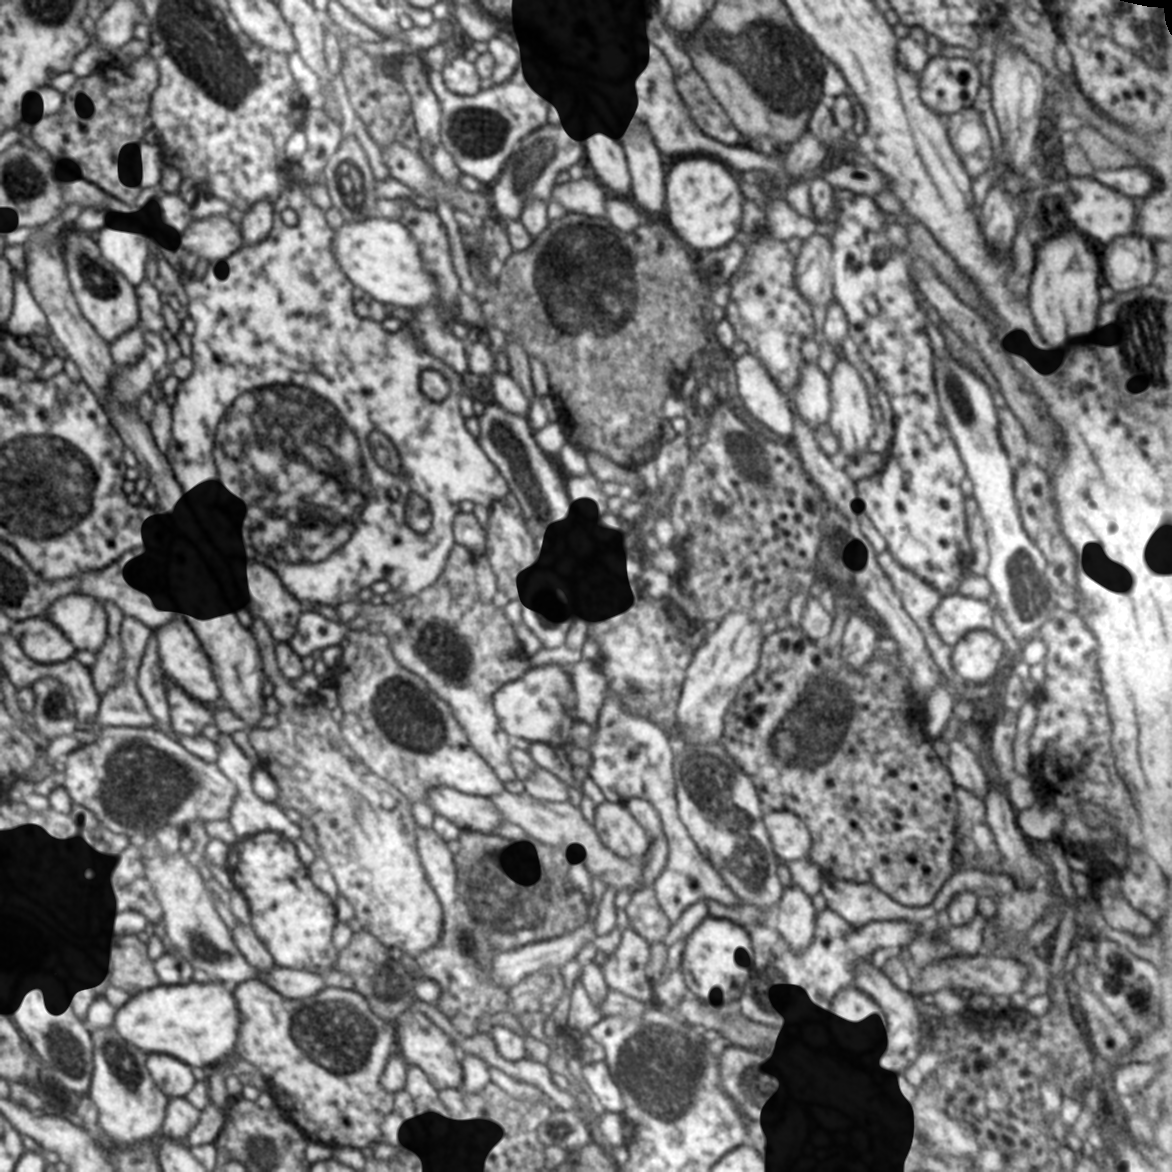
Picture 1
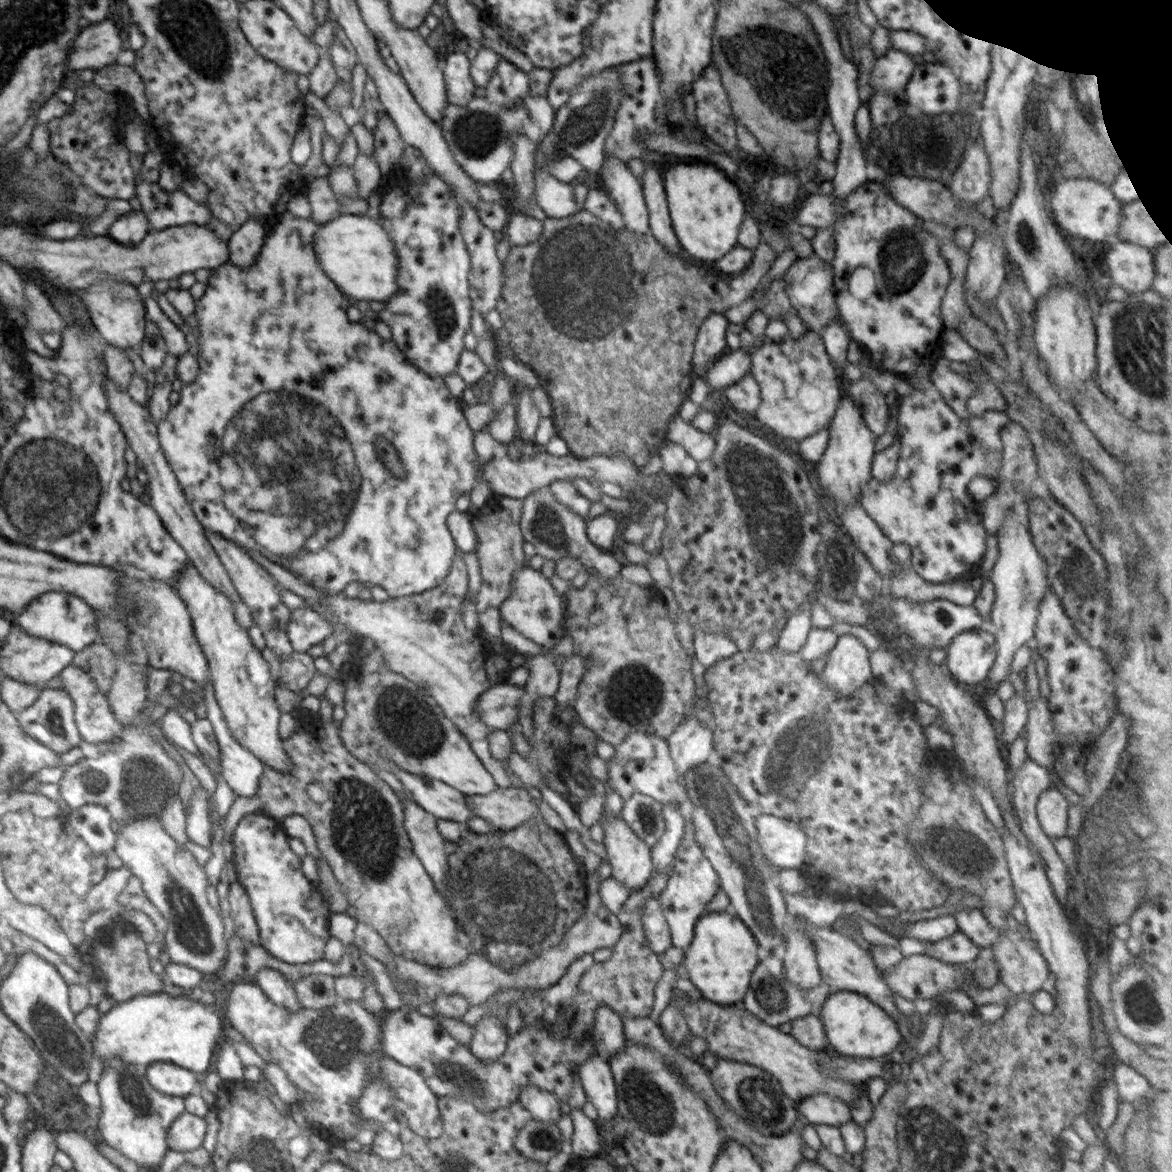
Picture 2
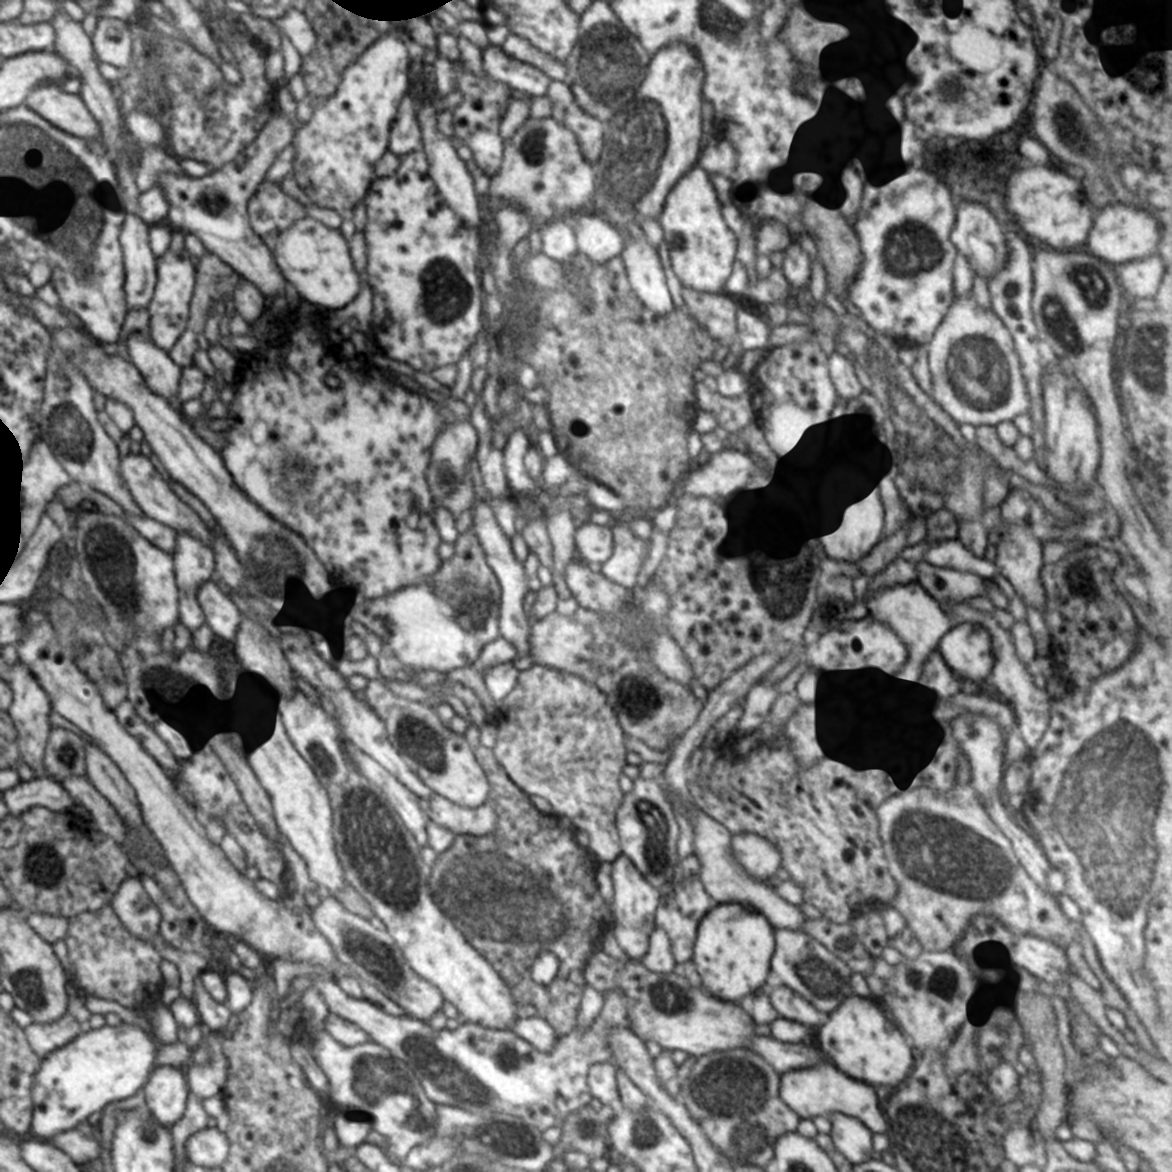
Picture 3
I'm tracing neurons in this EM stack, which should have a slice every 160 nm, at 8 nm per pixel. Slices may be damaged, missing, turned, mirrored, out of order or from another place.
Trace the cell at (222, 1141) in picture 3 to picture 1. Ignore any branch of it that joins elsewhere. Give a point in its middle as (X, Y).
(182, 1116)

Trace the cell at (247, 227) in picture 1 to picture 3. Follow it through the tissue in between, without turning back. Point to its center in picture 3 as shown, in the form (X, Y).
(249, 302)

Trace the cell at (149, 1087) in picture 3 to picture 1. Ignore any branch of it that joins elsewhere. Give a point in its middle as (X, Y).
(174, 1078)

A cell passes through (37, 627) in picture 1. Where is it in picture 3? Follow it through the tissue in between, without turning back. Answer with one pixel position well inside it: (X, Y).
(30, 710)

